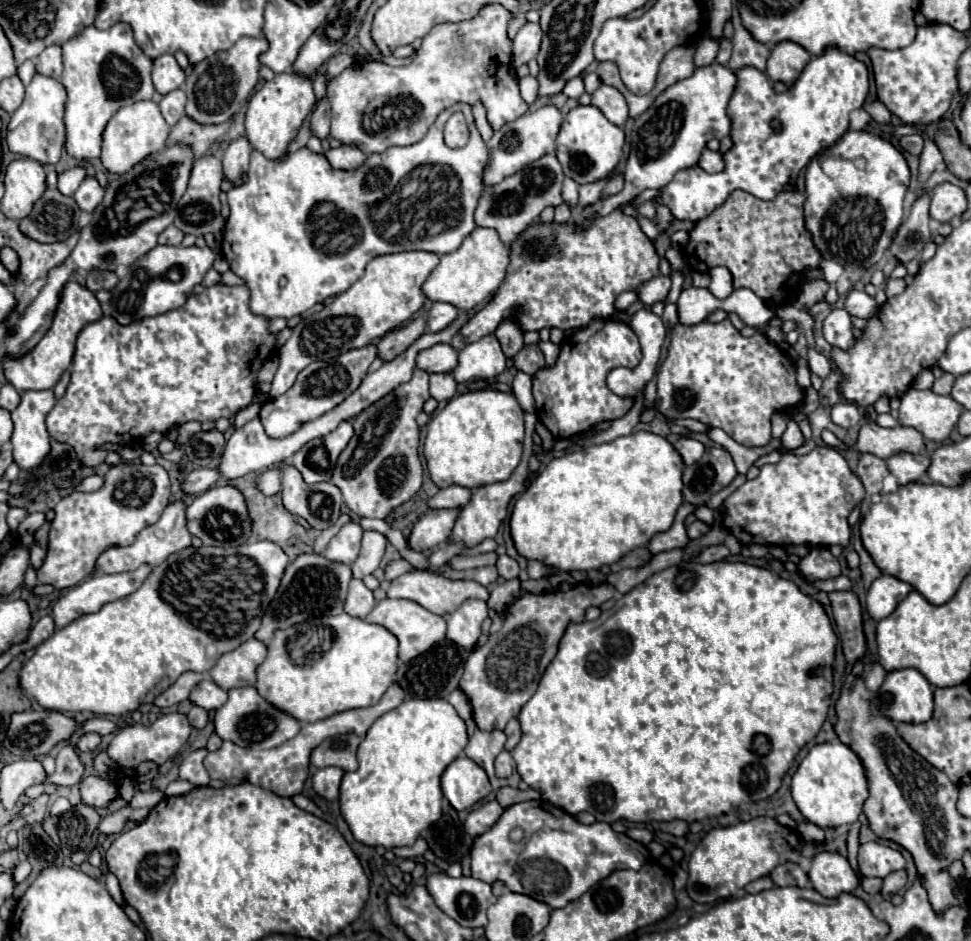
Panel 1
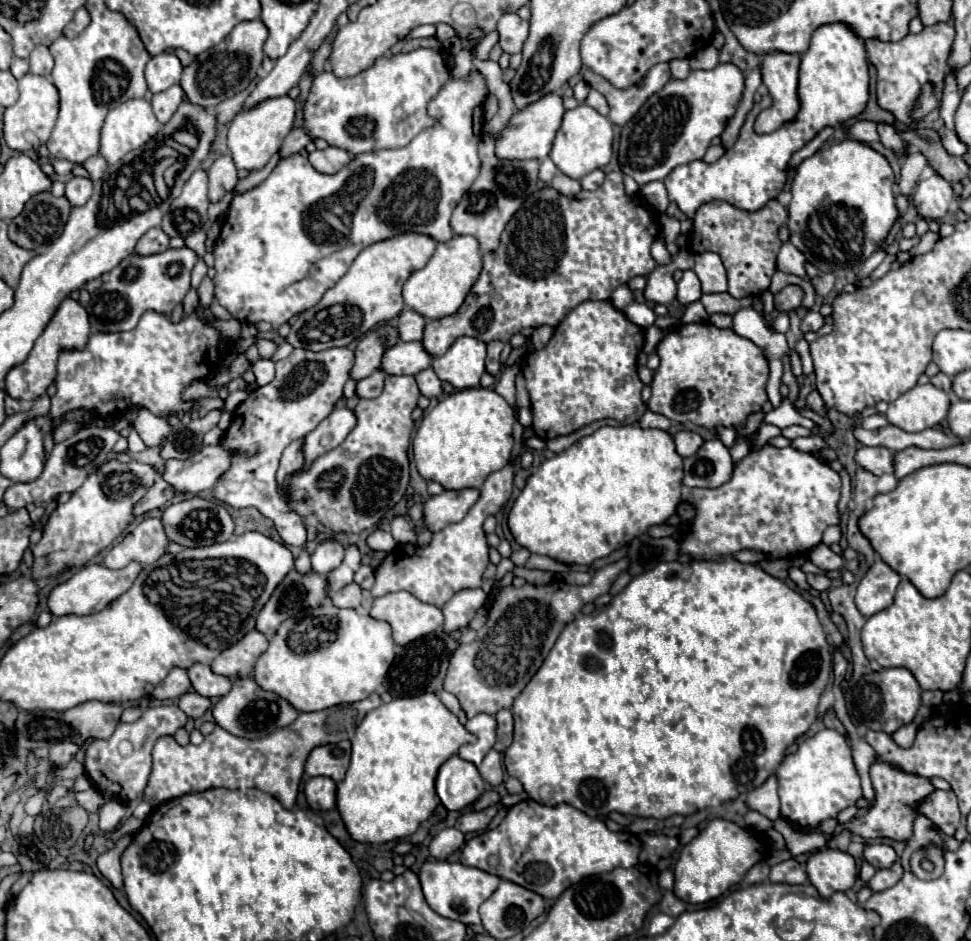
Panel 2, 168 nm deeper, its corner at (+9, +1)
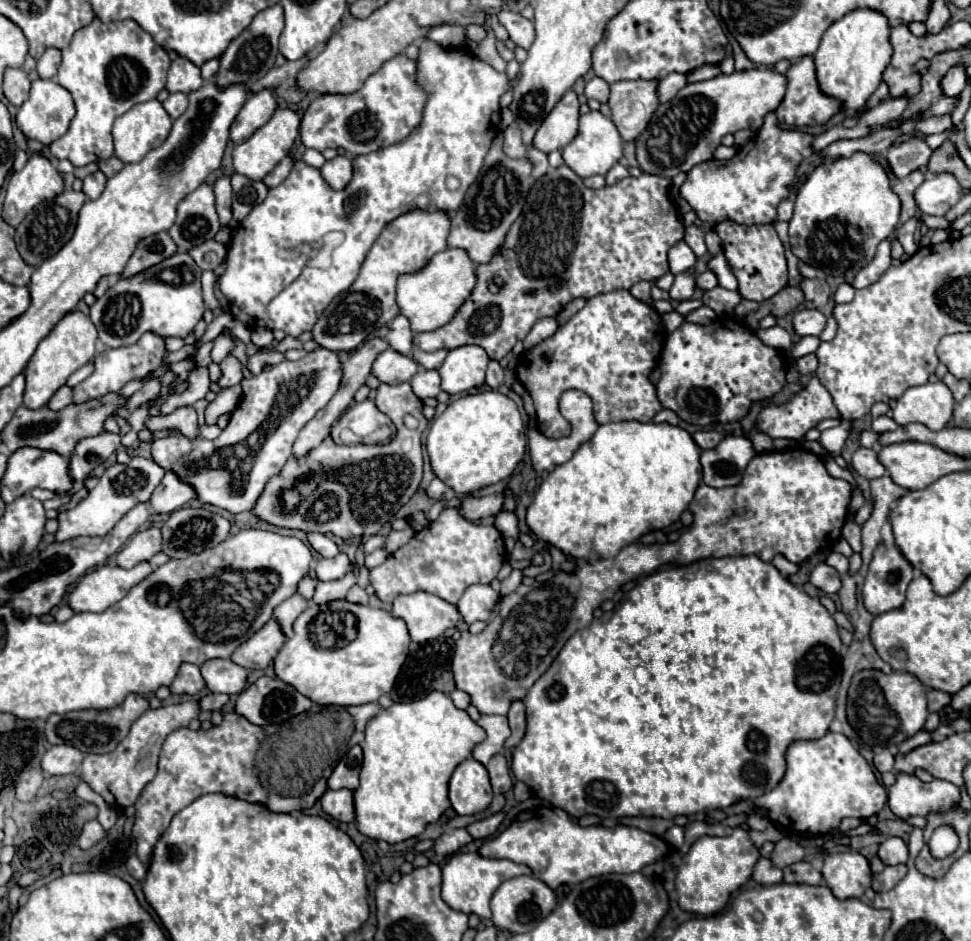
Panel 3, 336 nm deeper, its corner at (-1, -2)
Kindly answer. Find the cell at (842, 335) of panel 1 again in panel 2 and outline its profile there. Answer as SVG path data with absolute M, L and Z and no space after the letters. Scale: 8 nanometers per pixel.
M809 310L807 316L805 316L803 322L801 322L801 330L803 330L803 332L809 332L809 330L811 330L811 332L819 332L823 324L825 324L825 318L821 316L821 312Z

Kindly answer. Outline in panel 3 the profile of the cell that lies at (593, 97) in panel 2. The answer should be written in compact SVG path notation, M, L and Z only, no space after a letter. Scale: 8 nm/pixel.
M593 77L593 79L587 83L587 87L585 87L585 95L587 95L589 99L597 99L599 103L607 103L607 99L609 99L609 85L607 85L603 79Z

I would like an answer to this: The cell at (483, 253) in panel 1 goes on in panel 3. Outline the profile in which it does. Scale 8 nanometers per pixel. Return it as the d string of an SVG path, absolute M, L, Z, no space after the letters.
M447 249L429 259L421 271L401 275L397 281L397 305L399 313L409 319L411 331L433 331L449 323L477 283L475 267L463 249Z

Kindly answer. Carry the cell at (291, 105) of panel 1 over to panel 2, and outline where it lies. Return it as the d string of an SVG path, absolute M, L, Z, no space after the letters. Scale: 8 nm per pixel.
M277 96L273 100L263 100L257 108L243 108L237 112L229 124L229 152L239 170L259 170L269 158L281 148L281 140L291 132L295 120L295 100L291 96Z

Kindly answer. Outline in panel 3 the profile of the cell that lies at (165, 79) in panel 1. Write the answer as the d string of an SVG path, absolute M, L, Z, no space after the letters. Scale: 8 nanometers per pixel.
M177 57L171 63L169 73L167 73L167 85L165 85L169 93L175 93L175 91L191 93L191 91L199 89L201 85L203 85L203 79L201 79L199 67L195 67L189 59Z

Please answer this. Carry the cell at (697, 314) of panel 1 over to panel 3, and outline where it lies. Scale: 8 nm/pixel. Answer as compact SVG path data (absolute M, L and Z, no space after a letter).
M709 270L701 273L697 277L697 287L701 287L702 290L711 290L718 285L718 280L715 274Z

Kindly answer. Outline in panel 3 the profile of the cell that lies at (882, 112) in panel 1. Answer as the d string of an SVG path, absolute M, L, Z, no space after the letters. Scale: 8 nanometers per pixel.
M913 137L911 141L905 141L887 151L887 163L895 177L907 177L917 169L923 169L929 157L931 157L931 149L919 137Z

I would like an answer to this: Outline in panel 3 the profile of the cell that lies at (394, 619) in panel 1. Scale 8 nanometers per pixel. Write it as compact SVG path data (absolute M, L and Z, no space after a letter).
M427 591L399 595L393 601L391 613L407 623L415 643L425 643L429 639L441 637L445 629L455 627L461 619L455 605Z

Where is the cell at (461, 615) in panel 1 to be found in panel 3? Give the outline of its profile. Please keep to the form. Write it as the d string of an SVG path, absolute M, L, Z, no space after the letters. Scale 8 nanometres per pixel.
M481 585L479 587L467 587L463 597L457 603L459 613L463 615L463 619L467 623L475 623L475 621L489 621L491 611L495 607L497 601L497 591L493 591L489 585Z

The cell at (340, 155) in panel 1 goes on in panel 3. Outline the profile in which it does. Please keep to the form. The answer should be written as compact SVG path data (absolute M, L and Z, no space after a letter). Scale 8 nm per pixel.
M337 155L331 161L325 161L325 165L321 167L321 175L323 179L329 183L331 189L339 191L343 189L349 181L351 181L351 173L353 173L353 165L349 157L341 157Z

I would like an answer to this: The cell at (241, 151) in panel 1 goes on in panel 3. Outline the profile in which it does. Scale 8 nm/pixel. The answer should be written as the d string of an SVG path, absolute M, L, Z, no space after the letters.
M219 177L215 183L215 197L217 197L217 213L221 227L227 227L231 221L231 179L229 177Z

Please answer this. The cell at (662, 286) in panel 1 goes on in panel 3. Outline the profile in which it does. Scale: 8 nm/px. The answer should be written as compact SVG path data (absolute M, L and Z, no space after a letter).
M689 269L687 273L679 273L675 275L675 283L671 287L671 299L675 301L683 301L683 299L691 299L695 291L695 271Z

